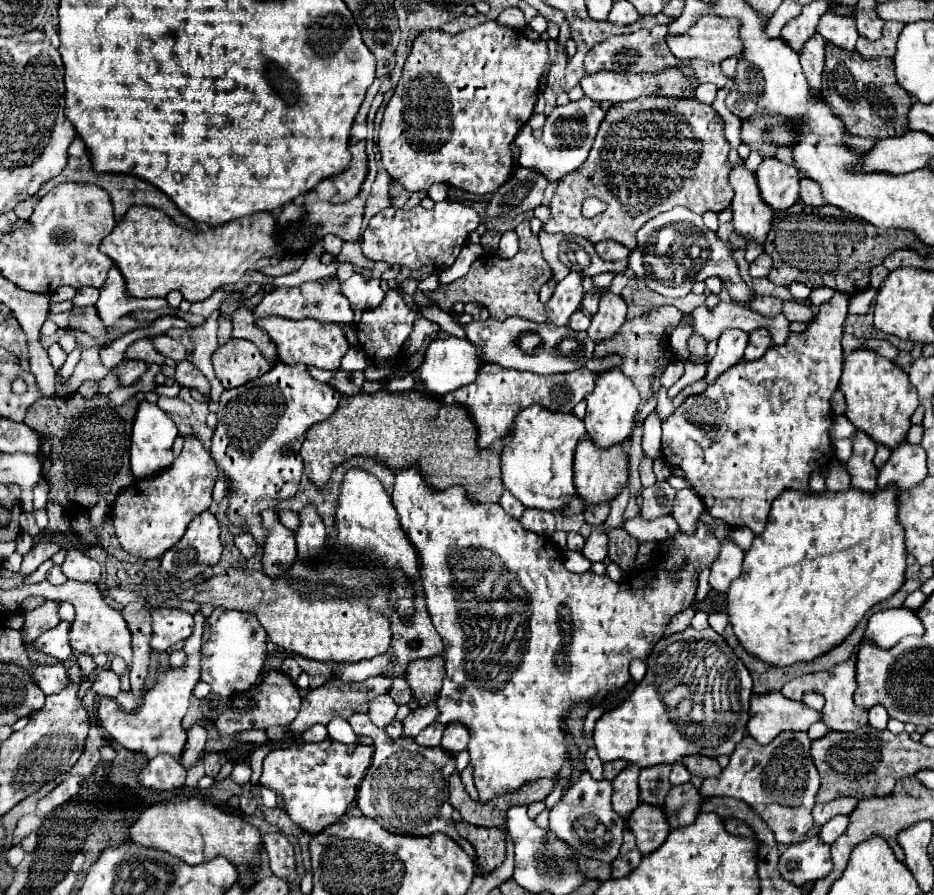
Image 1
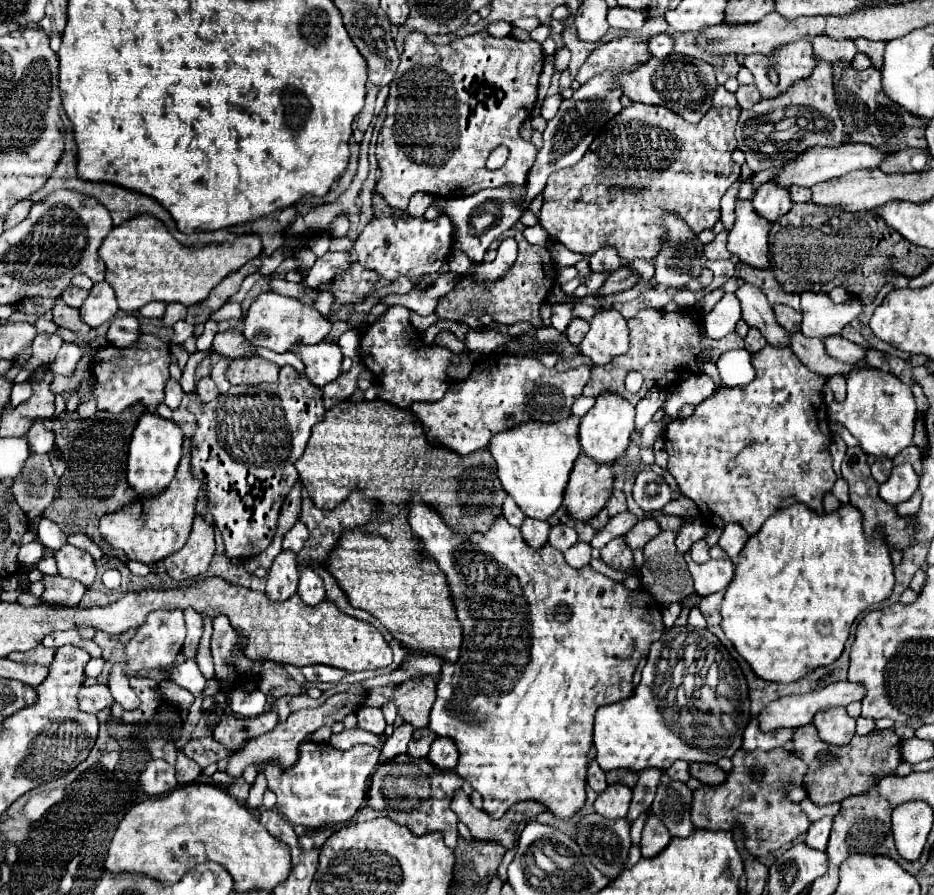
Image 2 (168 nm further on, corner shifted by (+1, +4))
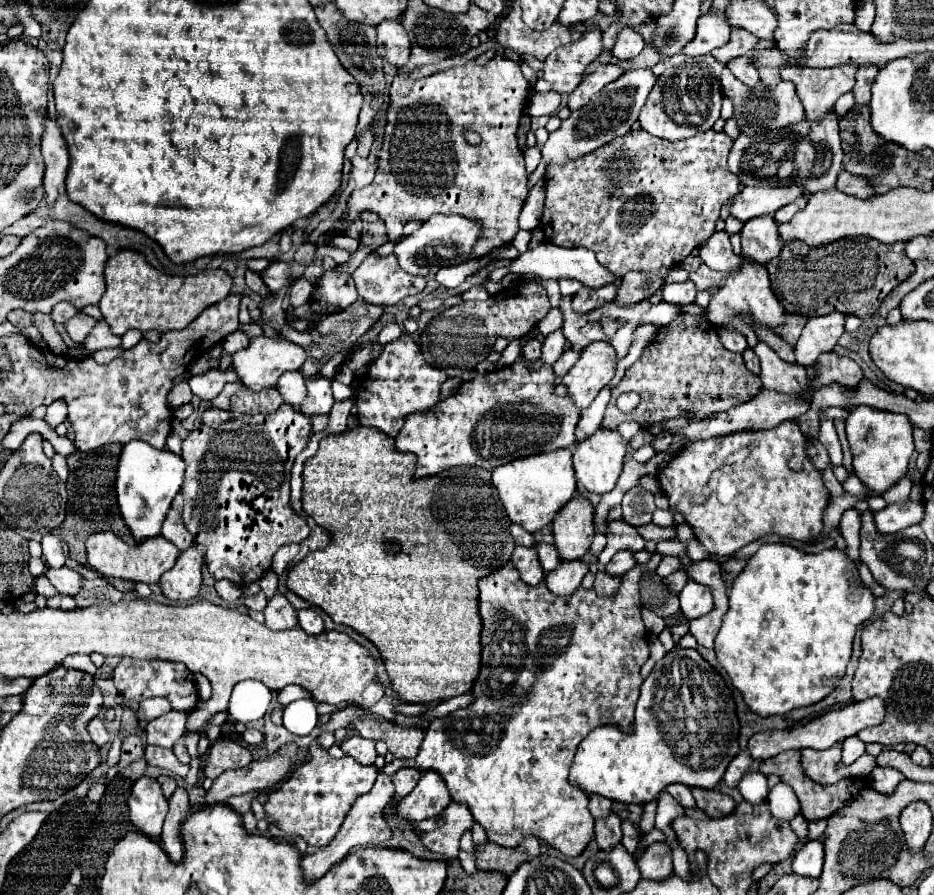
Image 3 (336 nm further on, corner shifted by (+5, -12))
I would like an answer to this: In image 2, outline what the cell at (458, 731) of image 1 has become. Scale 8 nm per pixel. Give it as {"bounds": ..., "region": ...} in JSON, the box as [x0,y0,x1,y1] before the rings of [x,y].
{"bounds":[427,738,459,770],"region":[[[443,738],[443,740],[435,740],[431,744],[429,756],[427,760],[437,768],[437,770],[453,770],[457,764],[459,754],[455,752],[455,744],[451,744],[451,740]]]}

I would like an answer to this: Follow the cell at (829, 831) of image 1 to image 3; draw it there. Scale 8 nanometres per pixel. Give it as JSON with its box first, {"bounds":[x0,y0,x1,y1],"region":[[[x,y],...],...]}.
{"bounds":[793,840,823,878],"region":[[[809,840],[805,842],[805,846],[795,854],[793,858],[793,872],[799,876],[811,876],[817,878],[821,874],[821,866],[823,866],[823,842],[819,840]]]}

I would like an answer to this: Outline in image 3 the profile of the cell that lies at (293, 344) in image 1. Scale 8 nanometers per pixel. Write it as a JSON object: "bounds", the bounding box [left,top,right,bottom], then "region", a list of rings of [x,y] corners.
{"bounds":[301,374,333,416],"region":[[[315,374],[307,378],[307,398],[301,404],[301,412],[307,416],[315,414],[327,414],[333,406],[333,392],[331,392],[331,380],[323,374]]]}

